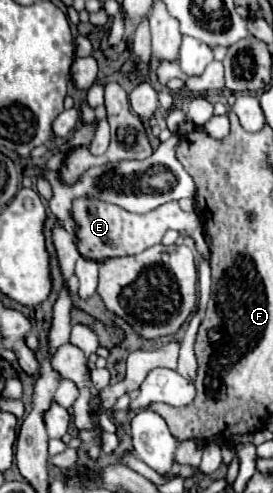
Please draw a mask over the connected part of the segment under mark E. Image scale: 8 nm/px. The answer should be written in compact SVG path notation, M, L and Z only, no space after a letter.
M75 198L73 200L73 220L77 224L75 230L75 240L77 240L77 250L83 258L95 260L95 262L105 262L109 258L119 258L119 256L133 256L143 252L145 248L151 248L161 242L163 234L173 228L173 230L187 230L189 234L197 228L195 214L179 210L177 202L167 202L161 204L159 208L147 212L147 214L133 214L127 212L115 204L101 202L95 198Z

